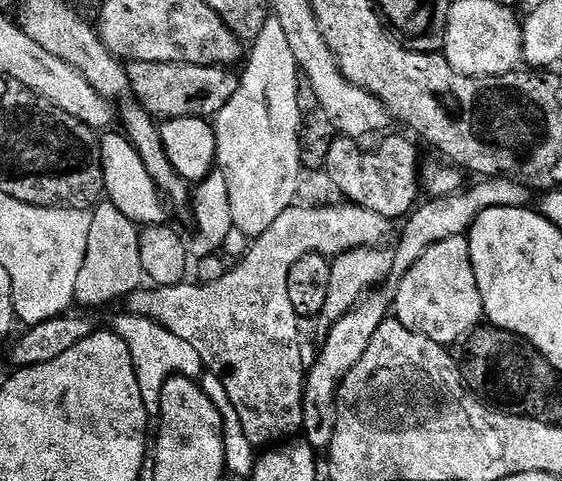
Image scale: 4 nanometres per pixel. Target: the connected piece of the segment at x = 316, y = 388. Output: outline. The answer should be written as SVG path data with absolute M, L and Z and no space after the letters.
M384 290L377 291L362 300L351 311L347 312L338 322L332 324L328 329L328 337L316 356L316 361L311 361L306 372L304 382L304 427L302 429L303 439L316 450L326 450L332 445L334 430L336 429L336 402L340 394L340 386L344 383L346 374L362 362L378 326L389 319L390 296Z

